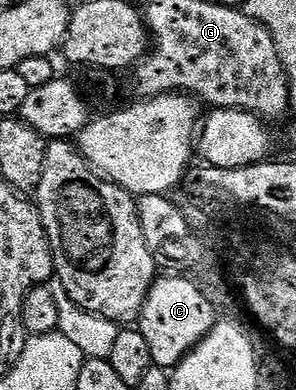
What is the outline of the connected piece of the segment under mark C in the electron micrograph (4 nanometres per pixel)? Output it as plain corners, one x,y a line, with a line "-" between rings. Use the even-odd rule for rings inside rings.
157,278
148,291
138,320
138,329
150,345
153,364
165,369
175,369
211,333
218,322
217,308
208,302
192,279
181,278

